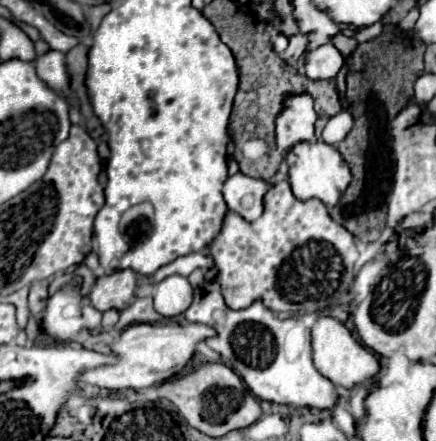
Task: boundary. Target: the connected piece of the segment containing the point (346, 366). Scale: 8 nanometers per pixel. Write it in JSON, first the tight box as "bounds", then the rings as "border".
{"bounds":[312,316,380,388],"border":[[[320,316],[312,326],[312,354],[314,354],[314,366],[322,376],[326,376],[330,382],[352,388],[354,384],[360,384],[368,378],[372,378],[380,364],[376,356],[359,342],[354,340],[350,330],[332,316]]]}

